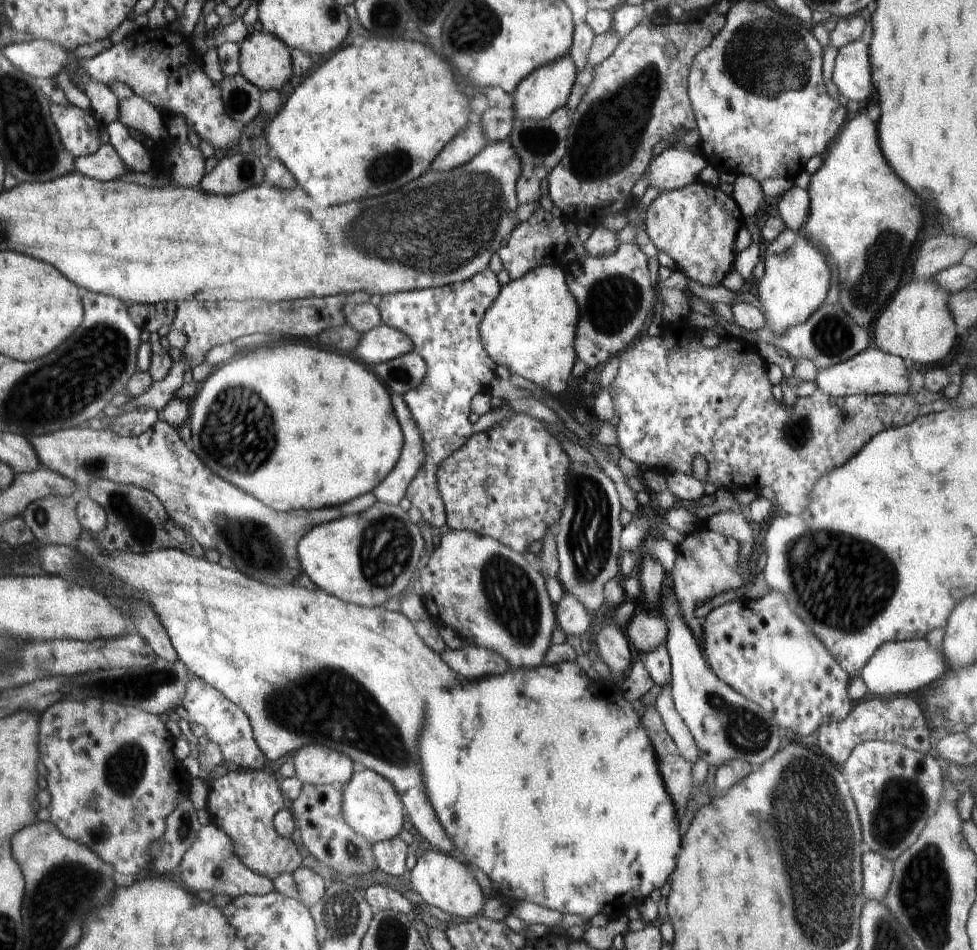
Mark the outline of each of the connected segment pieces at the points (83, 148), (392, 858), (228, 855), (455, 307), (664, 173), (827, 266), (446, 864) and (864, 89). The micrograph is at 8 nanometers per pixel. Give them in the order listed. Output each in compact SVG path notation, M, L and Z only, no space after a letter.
M52 104L52 117L61 142L76 159L94 154L101 148L100 130L92 114L86 114L76 105Z
M399 836L390 840L376 841L372 845L379 872L402 876L406 872L408 846Z
M214 823L200 827L196 840L182 857L178 871L185 886L184 890L193 895L206 890L213 895L224 893L233 899L243 894L263 895L275 891L273 880L256 876L252 870L240 862L236 850L232 848L230 838Z
M488 265L486 270L482 270L482 272L478 272L476 276L470 278L470 280L465 280L464 282L455 282L453 285L444 285L434 288L425 288L424 290L410 290L410 292L398 292L398 294L386 294L386 296L381 296L381 302L379 304L378 310L380 311L380 318L382 318L382 323L386 324L386 326L390 326L390 328L395 328L396 330L400 330L400 332L404 332L406 336L410 337L412 341L412 348L416 351L426 362L426 376L424 380L422 380L422 384L418 386L418 388L414 388L414 390L410 390L410 392L405 392L403 394L404 402L410 410L410 414L412 416L412 420L416 422L416 426L418 426L418 430L420 430L420 436L422 436L422 440L424 442L424 464L421 464L418 469L418 474L416 474L416 478L410 482L408 488L406 489L406 498L410 500L411 506L416 506L420 512L422 512L422 522L428 524L434 528L440 528L440 526L444 526L446 524L446 511L444 506L444 501L440 498L440 490L438 490L438 486L436 486L436 472L438 472L439 466L442 464L442 461L445 458L448 458L451 454L454 454L458 448L464 446L466 444L466 440L469 440L470 436L474 434L474 427L472 422L469 421L469 414L471 410L471 402L472 398L474 398L474 394L486 390L487 386L490 384L490 381L493 380L495 375L494 366L496 363L488 356L488 353L484 350L484 345L481 342L480 338L480 322L482 322L482 316L486 314L486 310L496 302L496 298L498 298L498 293L500 292L501 286L498 284L498 279L496 278L496 274L492 271L492 268Z
M678 142L678 144L670 148L664 148L658 156L652 157L648 172L646 172L646 178L648 178L649 186L656 186L660 191L676 190L698 181L698 175L707 165L700 151L698 154L694 154L690 149L686 150L686 148Z
M785 230L769 244L764 264L764 276L757 282L757 298L764 308L766 326L776 337L781 337L790 326L806 322L825 303L831 285L832 261L803 233Z
M428 850L417 859L416 865L410 871L411 886L416 891L420 904L427 908L434 906L450 916L474 916L484 906L482 889L475 879L470 866L457 854L447 854L442 851Z
M866 39L850 42L838 49L832 82L838 92L849 100L862 102L870 94L870 64Z

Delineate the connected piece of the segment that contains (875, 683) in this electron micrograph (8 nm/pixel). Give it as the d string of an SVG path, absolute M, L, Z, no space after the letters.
M915 638L909 641L888 641L870 657L862 666L860 678L871 694L886 696L886 694L908 694L918 692L920 688L932 684L947 670L946 660L941 650L930 646L925 638Z

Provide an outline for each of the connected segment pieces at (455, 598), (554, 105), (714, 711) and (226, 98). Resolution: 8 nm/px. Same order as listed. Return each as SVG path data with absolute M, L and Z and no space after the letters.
M450 530L434 548L425 568L420 570L420 586L428 594L438 612L444 614L448 626L470 646L482 646L502 654L512 666L540 666L551 646L552 631L556 628L555 605L546 591L545 578L538 567L533 567L524 556L501 542L470 530Z
M569 54L537 68L516 86L516 90L512 94L514 120L542 120L548 118L558 108L565 106L578 73Z
M662 582L660 598L660 618L666 620L668 636L666 644L671 663L669 676L672 702L698 746L699 758L714 766L726 764L730 760L744 760L754 769L760 767L784 743L780 737L778 722L774 722L774 717L766 714L756 702L732 690L712 672L702 646L696 642L684 621L672 586Z
M242 73L230 78L224 76L220 82L222 102L226 114L240 126L248 124L260 111L260 90L248 82Z

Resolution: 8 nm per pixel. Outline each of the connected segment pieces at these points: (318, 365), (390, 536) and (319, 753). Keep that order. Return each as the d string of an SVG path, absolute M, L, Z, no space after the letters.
M288 340L282 341L272 349L258 347L252 352L248 352L242 358L231 360L228 364L221 364L214 369L208 377L204 379L204 384L192 399L192 412L189 418L191 432L190 448L194 454L220 478L230 482L240 490L254 496L256 500L274 510L284 512L284 510L308 510L308 508L324 508L324 506L336 507L348 502L366 492L374 490L390 472L401 452L405 449L404 435L396 418L389 390L379 381L379 379L356 360L352 360L349 355L326 352L320 348L303 346L302 344L290 344Z
M377 501L362 514L344 514L332 522L306 532L297 544L297 554L302 573L306 573L319 589L332 594L342 602L372 608L382 606L386 600L397 597L411 588L417 576L418 561L423 555L424 545L420 524L410 521L408 513L400 505Z
M322 745L303 746L291 757L296 778L312 786L345 785L358 767L343 752Z

